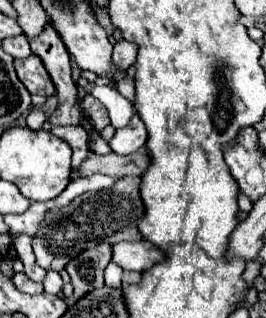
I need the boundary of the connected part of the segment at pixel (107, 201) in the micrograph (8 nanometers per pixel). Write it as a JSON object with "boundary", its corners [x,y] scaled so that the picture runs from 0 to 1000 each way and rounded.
{"boundary":[[[462,557],[417,594],[387,601],[335,601],[282,619],[259,645],[222,664],[192,664],[177,676],[169,708],[139,726],[124,758],[132,821],[162,846],[229,852],[244,827],[259,827],[289,796],[335,777],[335,758],[530,758],[530,733],[515,701],[545,682],[545,645],[530,632],[530,557]]]}

